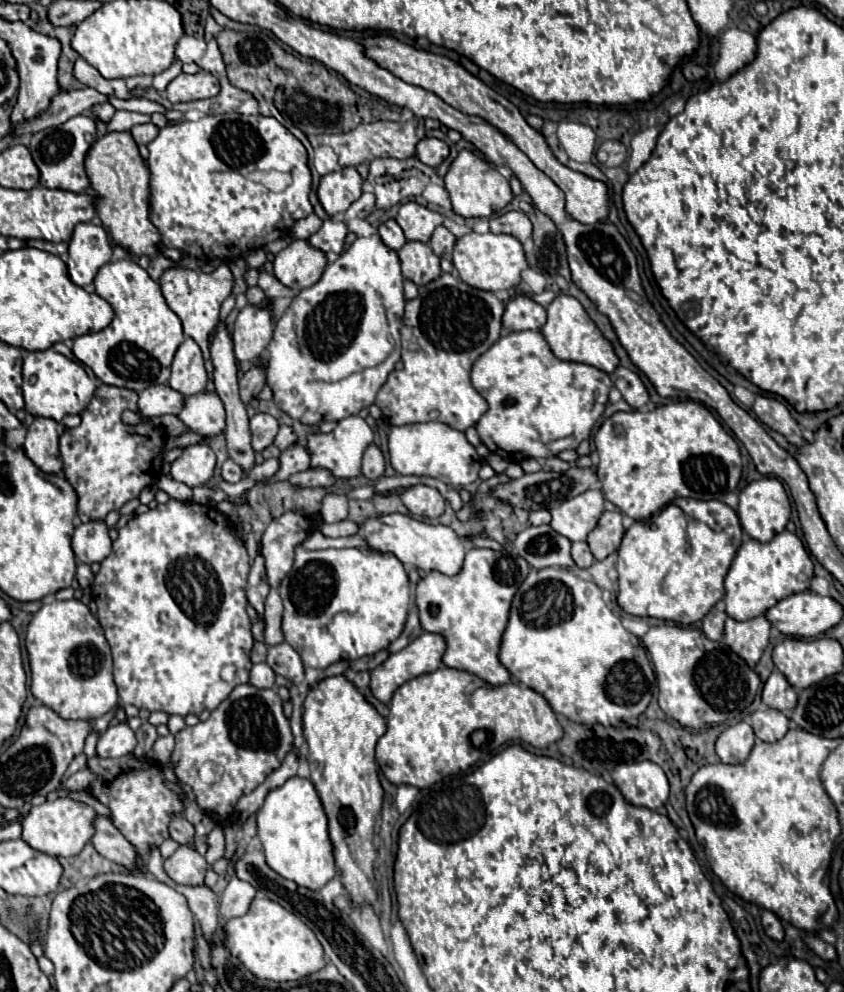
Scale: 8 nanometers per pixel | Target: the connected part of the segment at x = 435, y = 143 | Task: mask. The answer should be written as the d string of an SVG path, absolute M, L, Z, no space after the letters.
M425 137L417 143L417 159L421 159L429 167L437 167L443 159L449 157L449 147L445 141L435 137Z

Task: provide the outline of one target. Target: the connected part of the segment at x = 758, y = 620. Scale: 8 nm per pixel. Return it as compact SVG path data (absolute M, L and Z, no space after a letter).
M765 615L749 619L749 621L735 621L727 617L725 621L725 643L741 655L749 667L755 667L761 659L765 647L769 645L769 631L771 623Z

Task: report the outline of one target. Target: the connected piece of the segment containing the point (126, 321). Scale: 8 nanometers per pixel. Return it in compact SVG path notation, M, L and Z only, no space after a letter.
M131 259L103 265L93 283L95 293L113 305L115 319L99 333L77 337L73 341L75 357L109 385L143 391L145 387L167 383L173 355L183 343L183 327L181 319L167 307L159 283Z

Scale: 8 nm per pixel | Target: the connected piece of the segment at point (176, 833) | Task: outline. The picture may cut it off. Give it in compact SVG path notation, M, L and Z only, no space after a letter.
M175 813L171 823L169 823L169 835L181 843L181 845L191 845L193 843L193 835L195 835L195 829L193 825L185 819L183 813Z

